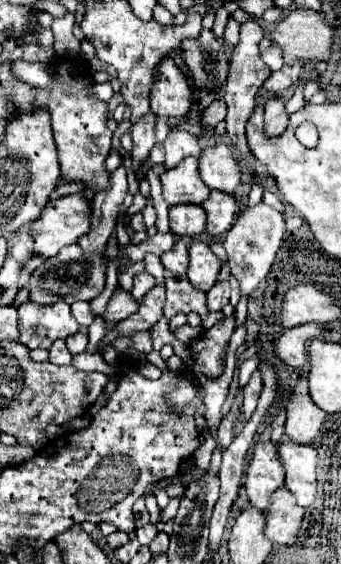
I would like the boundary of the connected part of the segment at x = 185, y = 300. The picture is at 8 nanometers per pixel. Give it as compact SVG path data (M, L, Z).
M164 271L166 277L166 305L164 305L164 317L172 319L179 313L196 312L206 329L210 329L218 319L222 319L222 313L210 313L206 307L206 293L194 289L188 281L188 277L174 277L170 271Z

